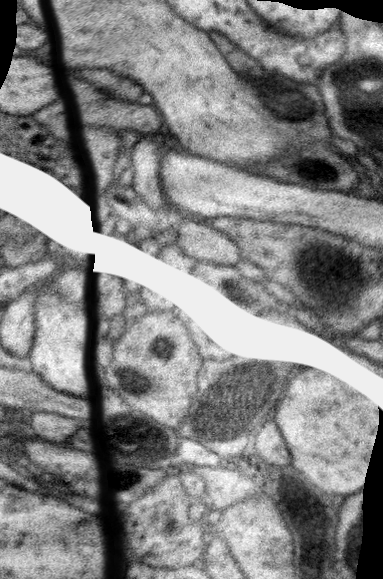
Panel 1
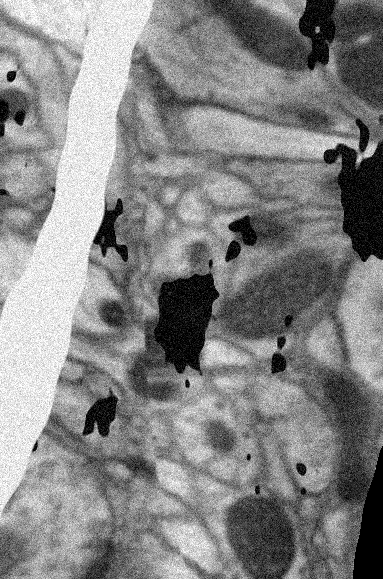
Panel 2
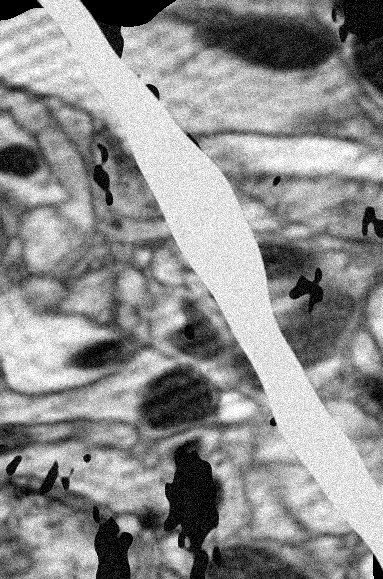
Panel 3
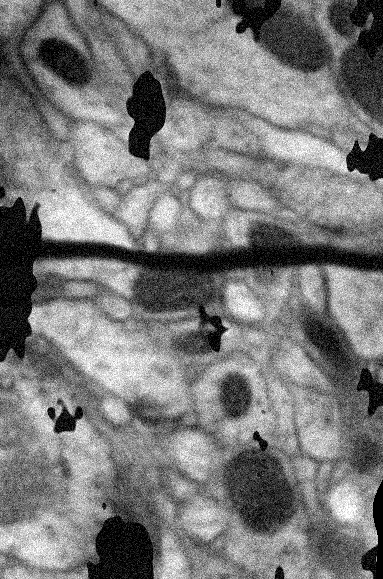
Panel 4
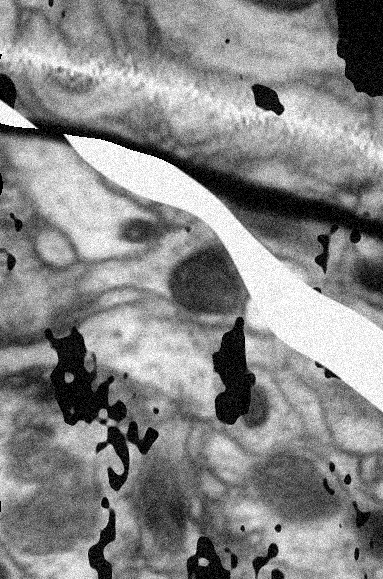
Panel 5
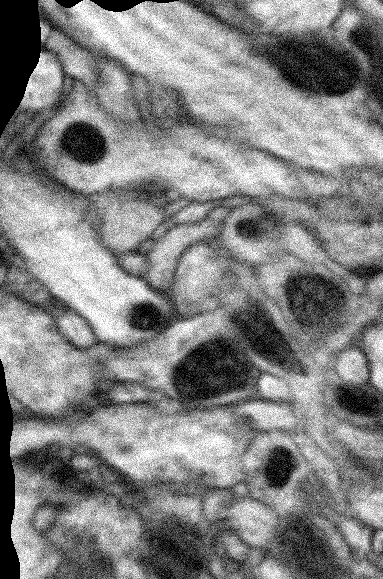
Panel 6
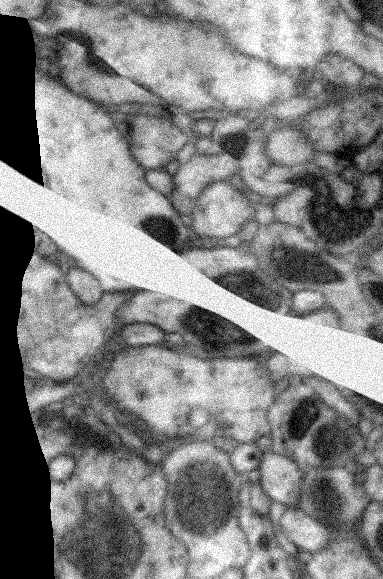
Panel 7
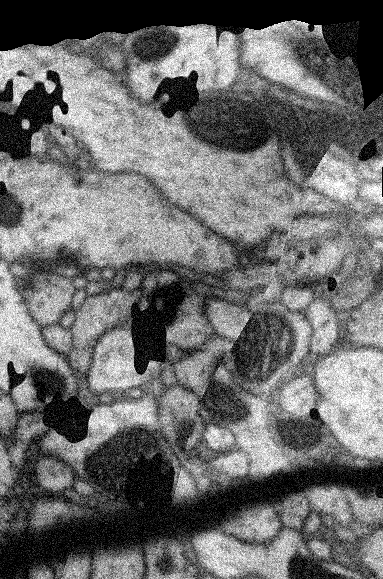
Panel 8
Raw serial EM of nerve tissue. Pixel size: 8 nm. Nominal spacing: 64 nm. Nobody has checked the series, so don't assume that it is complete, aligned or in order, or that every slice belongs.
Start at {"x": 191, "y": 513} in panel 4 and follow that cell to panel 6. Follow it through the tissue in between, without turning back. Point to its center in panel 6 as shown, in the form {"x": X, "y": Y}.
{"x": 272, "y": 575}

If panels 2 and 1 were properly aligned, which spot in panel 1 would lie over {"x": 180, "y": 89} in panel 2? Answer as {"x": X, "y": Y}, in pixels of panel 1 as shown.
{"x": 184, "y": 140}

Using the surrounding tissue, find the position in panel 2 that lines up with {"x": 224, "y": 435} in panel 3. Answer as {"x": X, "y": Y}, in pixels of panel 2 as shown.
{"x": 213, "y": 379}

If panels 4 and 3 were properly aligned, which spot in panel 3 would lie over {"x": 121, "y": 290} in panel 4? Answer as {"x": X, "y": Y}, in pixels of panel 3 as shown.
{"x": 119, "y": 417}

